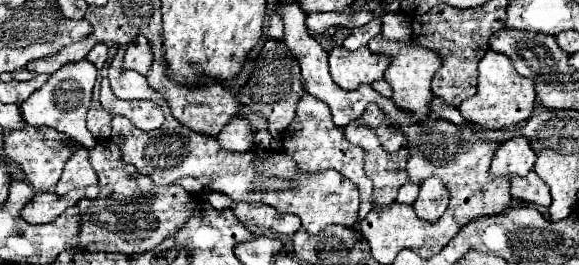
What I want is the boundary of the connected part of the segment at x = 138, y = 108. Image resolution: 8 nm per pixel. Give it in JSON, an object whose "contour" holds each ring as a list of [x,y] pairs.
{"contour":[[[105,82],[105,96],[99,98],[103,110],[107,110],[109,114],[119,114],[129,118],[137,128],[149,132],[149,130],[157,130],[161,126],[161,122],[165,120],[161,108],[151,102],[151,100],[119,100],[115,98],[115,94],[109,88],[109,82]]]}

